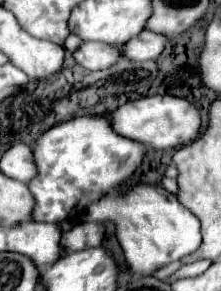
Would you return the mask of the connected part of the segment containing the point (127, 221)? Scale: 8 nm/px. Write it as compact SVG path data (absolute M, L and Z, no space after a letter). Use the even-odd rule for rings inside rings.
M138 185L124 195L114 193L102 197L86 209L82 221L116 223L118 243L124 251L128 269L136 275L154 275L158 269L180 261L200 247L198 217L162 185Z

